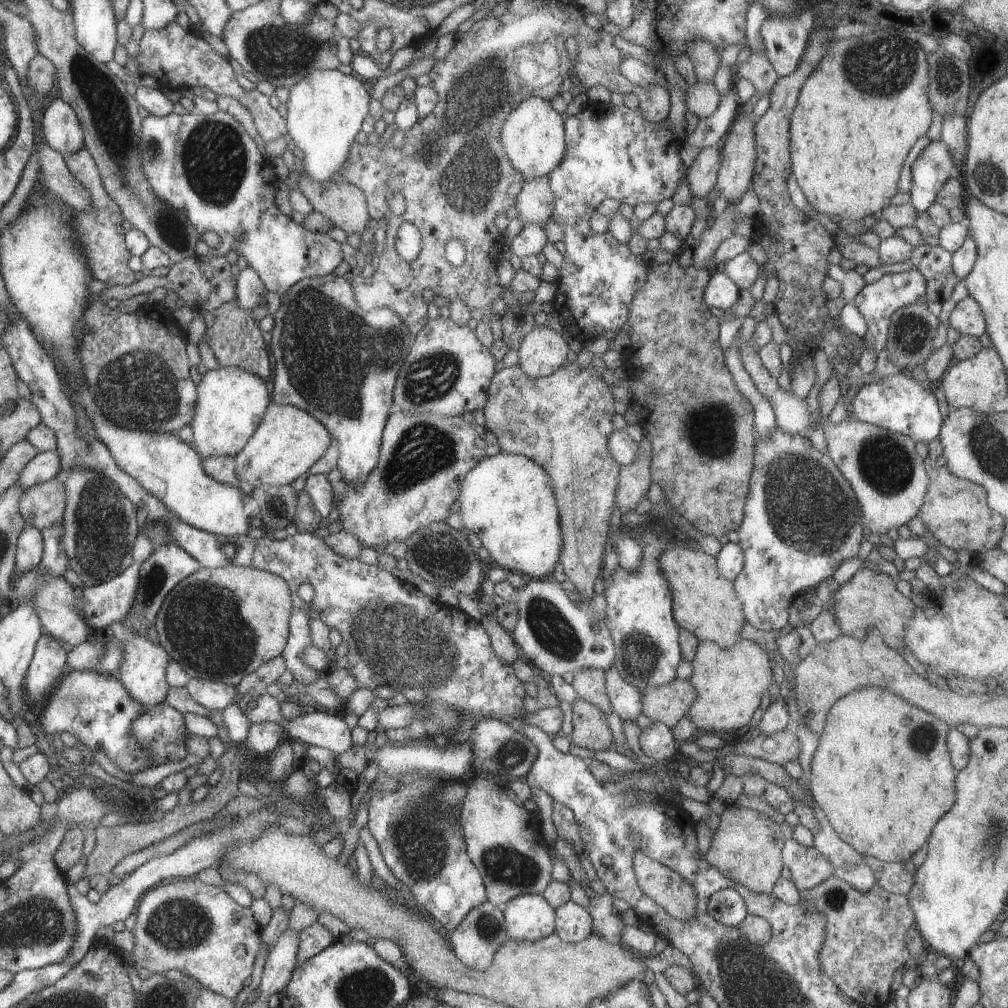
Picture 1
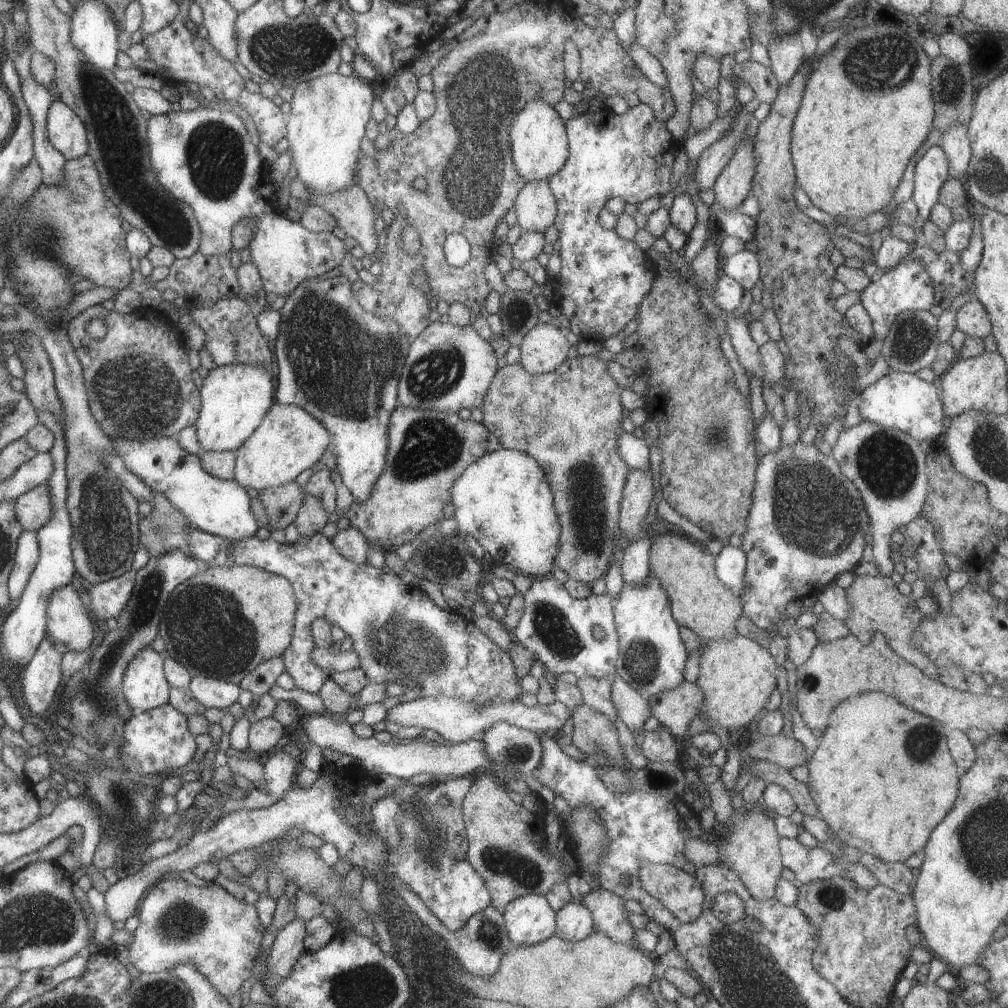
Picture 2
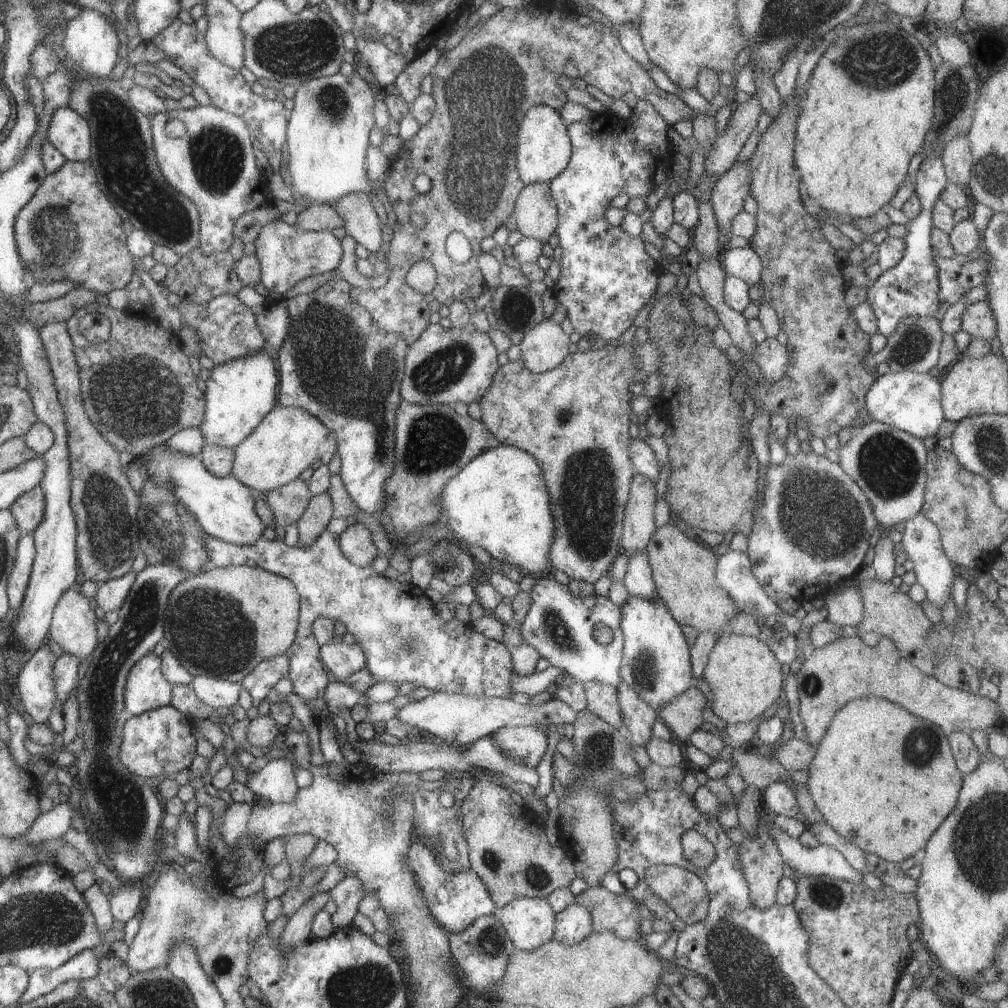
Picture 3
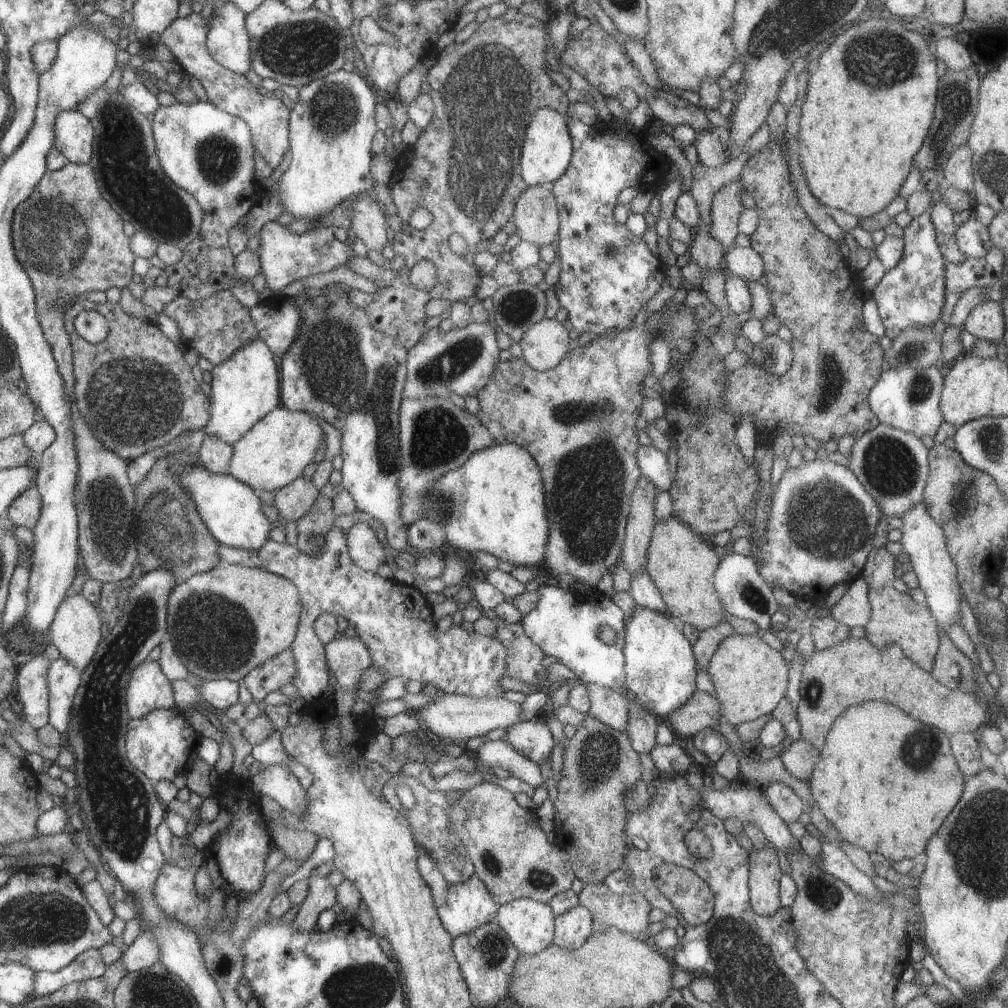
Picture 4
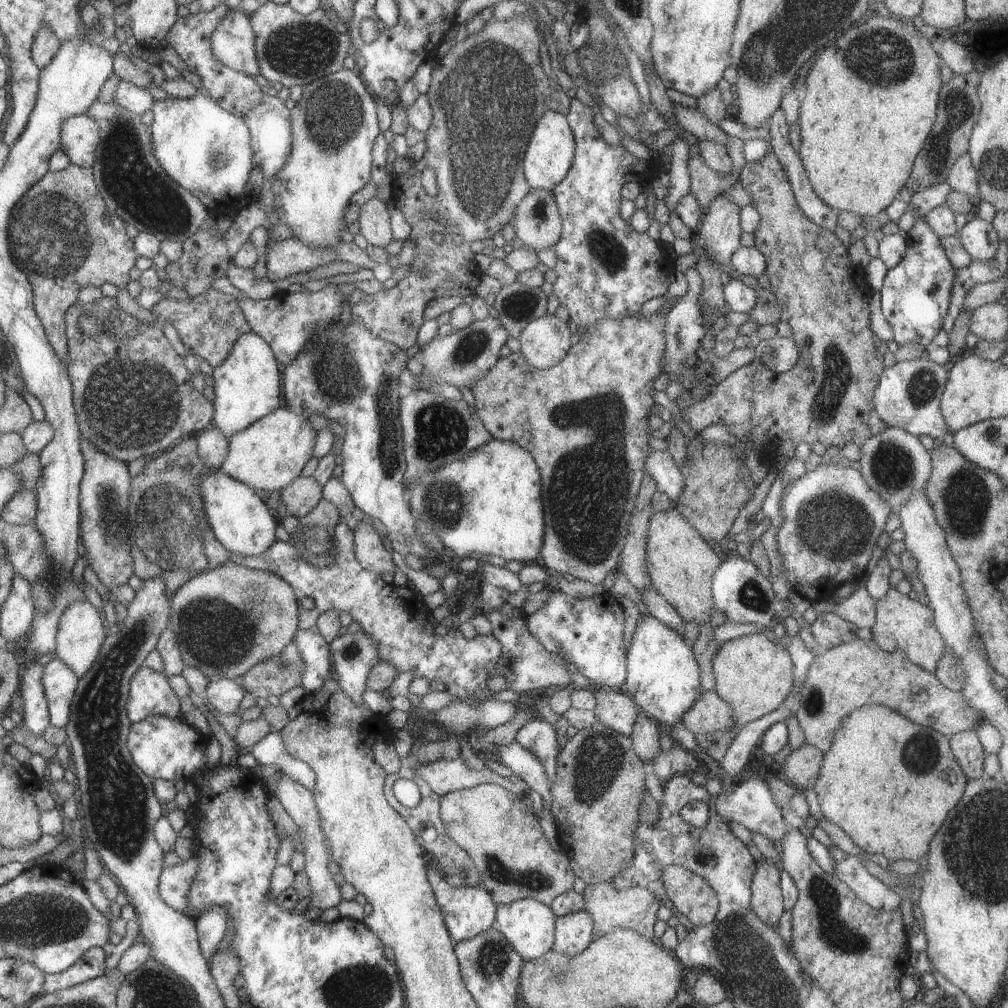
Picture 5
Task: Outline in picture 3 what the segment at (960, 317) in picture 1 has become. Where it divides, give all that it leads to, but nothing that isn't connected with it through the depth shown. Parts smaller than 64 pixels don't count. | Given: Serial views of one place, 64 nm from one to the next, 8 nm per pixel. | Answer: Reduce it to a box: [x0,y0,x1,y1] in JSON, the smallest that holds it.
[960,301,997,341]

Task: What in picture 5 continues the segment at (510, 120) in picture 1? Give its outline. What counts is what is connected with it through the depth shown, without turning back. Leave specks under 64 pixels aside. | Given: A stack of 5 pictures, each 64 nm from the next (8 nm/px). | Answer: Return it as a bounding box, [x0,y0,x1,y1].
[522,112,575,190]

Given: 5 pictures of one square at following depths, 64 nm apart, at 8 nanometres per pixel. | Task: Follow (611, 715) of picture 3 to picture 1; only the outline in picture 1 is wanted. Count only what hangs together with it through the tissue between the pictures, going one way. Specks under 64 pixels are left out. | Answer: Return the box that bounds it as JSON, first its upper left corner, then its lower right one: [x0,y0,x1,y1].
[571,669,612,715]

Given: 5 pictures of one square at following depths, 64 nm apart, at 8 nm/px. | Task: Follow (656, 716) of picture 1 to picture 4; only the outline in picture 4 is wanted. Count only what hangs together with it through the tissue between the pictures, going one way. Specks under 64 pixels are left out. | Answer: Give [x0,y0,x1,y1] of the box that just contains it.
[665,690,723,739]

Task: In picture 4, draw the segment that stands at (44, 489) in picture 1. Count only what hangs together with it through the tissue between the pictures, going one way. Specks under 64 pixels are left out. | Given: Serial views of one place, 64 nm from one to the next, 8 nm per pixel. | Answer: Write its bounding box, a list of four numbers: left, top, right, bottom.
[4,486,40,529]

